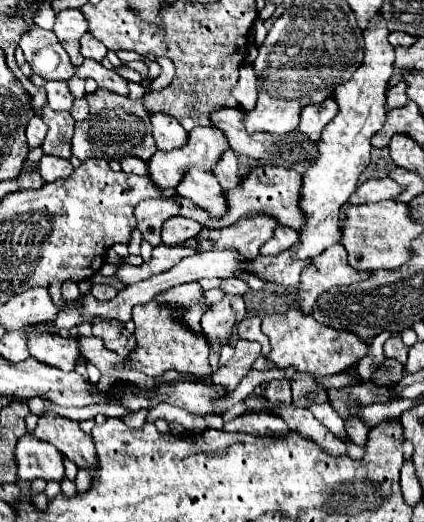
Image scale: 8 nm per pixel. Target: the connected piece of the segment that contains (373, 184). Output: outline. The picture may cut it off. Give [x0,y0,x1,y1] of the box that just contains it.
[353,177,403,205]

